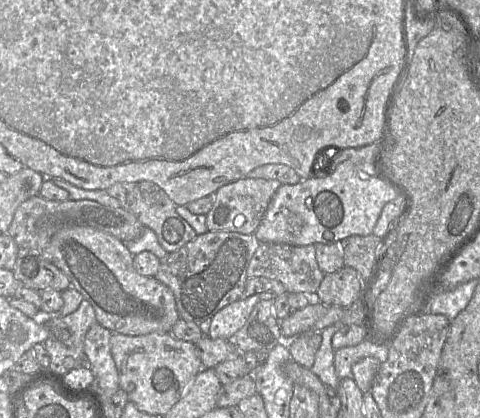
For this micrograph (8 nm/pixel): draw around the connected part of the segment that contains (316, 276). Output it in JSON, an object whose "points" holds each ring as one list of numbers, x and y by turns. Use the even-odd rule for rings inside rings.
{"points":[[260,242,250,260,246,275,248,278,265,277,277,280,284,285,286,293,315,294,325,274,318,266,314,245]]}

